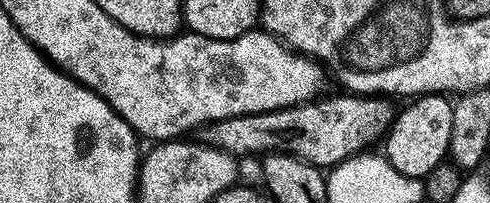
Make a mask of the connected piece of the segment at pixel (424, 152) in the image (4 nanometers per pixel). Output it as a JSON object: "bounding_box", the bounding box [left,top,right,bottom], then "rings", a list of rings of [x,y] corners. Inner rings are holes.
{"bounding_box":[385,94,453,179],"rings":[[[426,94],[410,100],[404,111],[396,114],[386,136],[385,158],[405,177],[423,179],[449,155],[449,133],[453,133],[452,100],[446,94]]]}

